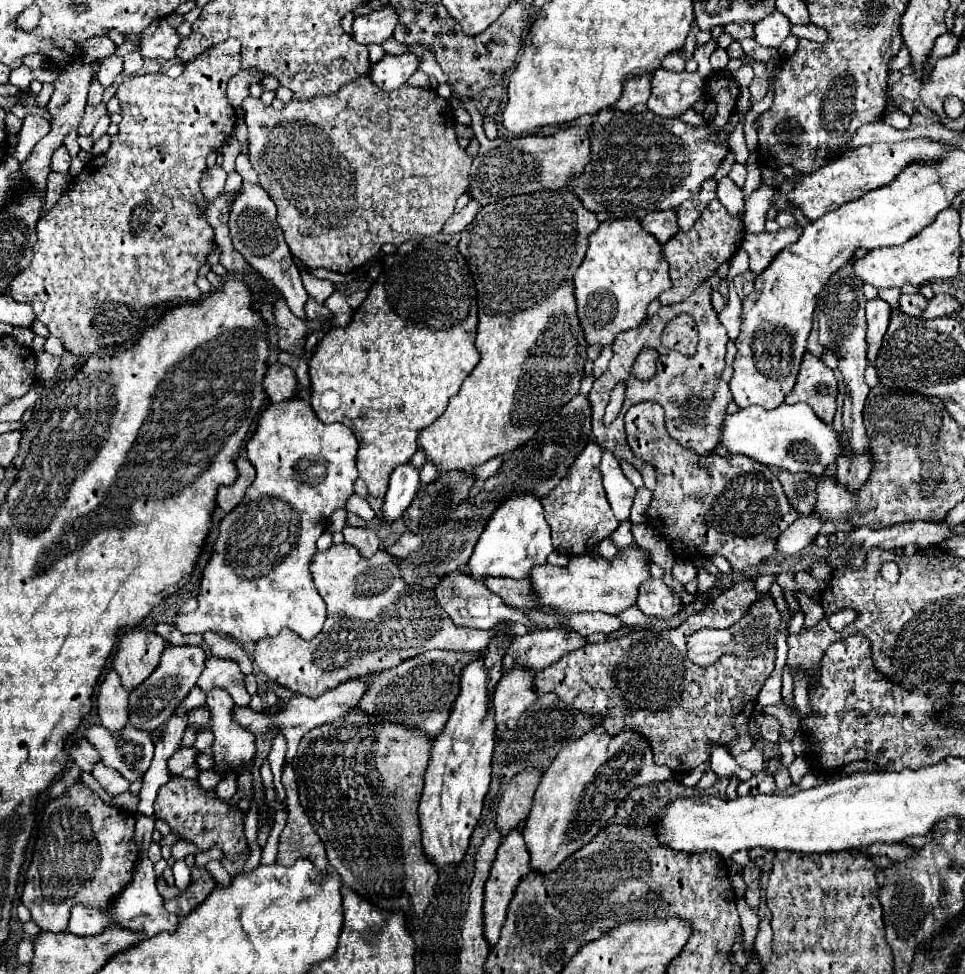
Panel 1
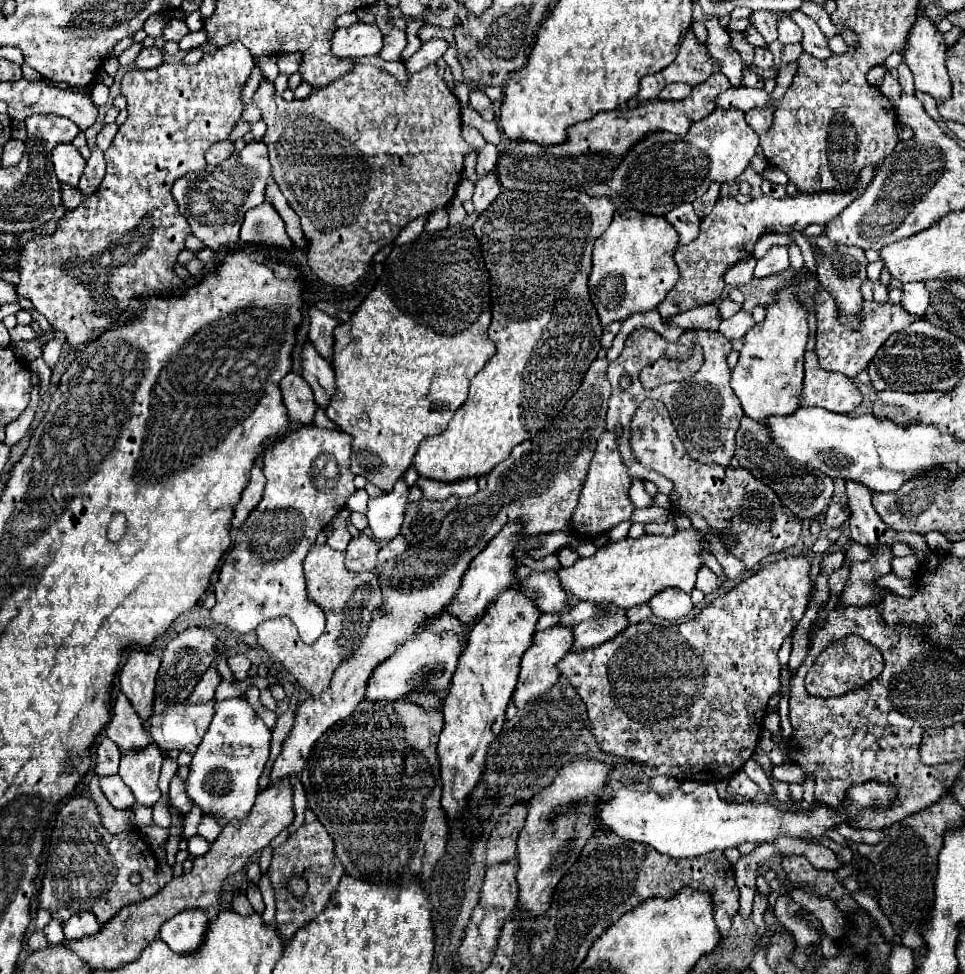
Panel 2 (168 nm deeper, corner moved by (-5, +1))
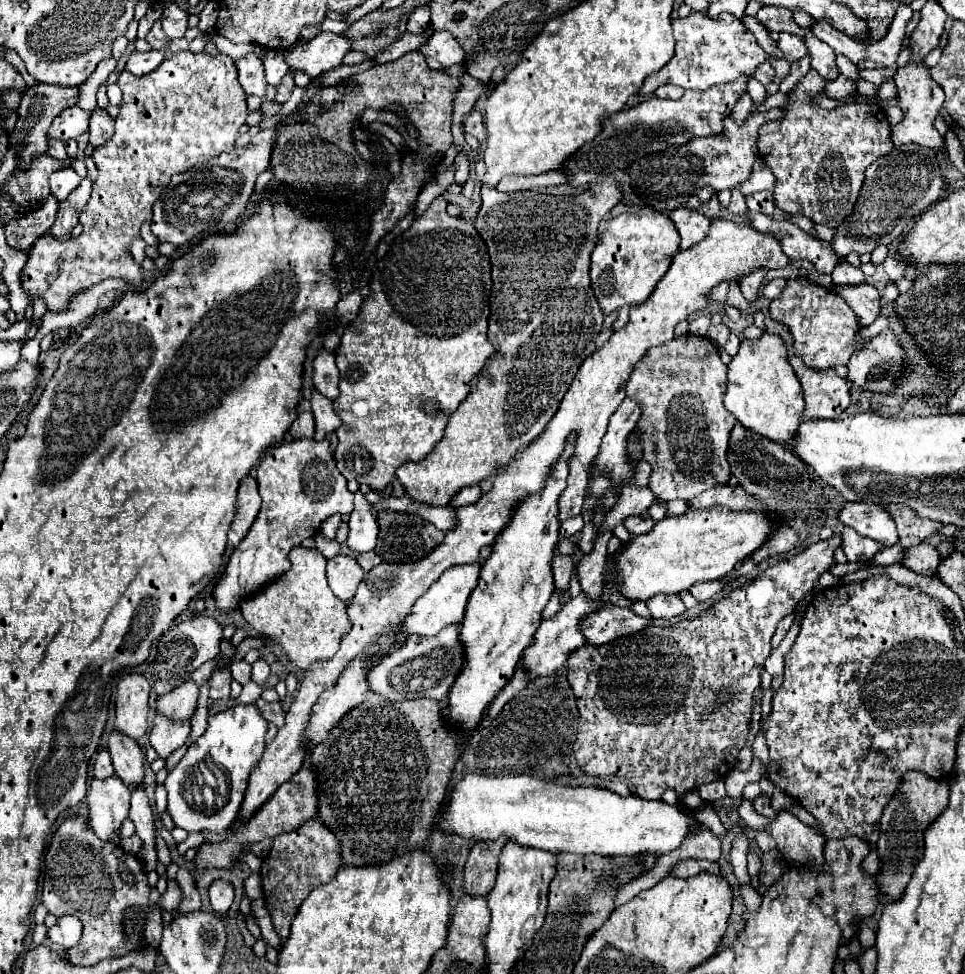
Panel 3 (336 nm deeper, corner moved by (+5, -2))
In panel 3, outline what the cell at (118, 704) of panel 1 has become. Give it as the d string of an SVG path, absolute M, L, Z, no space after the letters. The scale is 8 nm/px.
M114 730L108 738L108 752L114 762L116 776L122 778L128 786L136 786L144 778L144 752L136 740Z

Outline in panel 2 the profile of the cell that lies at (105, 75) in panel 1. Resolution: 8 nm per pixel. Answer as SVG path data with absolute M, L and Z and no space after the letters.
M134 43L134 45L130 45L122 55L120 55L120 65L130 65L130 63L134 63L134 59L138 57L138 53L142 51L142 43Z

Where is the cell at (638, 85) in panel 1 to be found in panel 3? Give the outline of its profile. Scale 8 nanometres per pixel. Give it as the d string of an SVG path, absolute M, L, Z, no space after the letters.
M692 12L688 18L672 20L672 26L676 38L676 54L662 70L650 74L644 80L640 88L642 96L650 96L658 86L670 82L686 90L706 90L714 84L734 82L740 76L750 78L754 68L766 60L766 52L732 14L720 14L718 20L710 20L706 12Z

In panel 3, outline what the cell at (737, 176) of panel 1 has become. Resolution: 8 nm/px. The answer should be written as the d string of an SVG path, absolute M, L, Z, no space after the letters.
M740 190L732 192L732 202L728 204L728 210L732 214L744 214L746 212L746 198L744 198L744 194Z

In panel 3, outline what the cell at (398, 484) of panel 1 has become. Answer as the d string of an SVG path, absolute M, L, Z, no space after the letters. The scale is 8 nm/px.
M360 492L354 494L354 510L348 520L350 534L346 546L356 552L370 552L378 542L378 518L374 506L362 498Z

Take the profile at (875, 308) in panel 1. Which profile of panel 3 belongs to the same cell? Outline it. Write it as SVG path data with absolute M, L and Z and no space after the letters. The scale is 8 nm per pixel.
M844 262L842 266L838 266L838 270L834 270L832 282L836 286L858 286L858 284L866 284L862 270L850 266L848 262Z

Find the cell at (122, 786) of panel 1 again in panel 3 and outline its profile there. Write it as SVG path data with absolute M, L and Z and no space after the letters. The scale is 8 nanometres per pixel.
M110 776L106 780L94 778L86 802L90 808L90 826L98 838L106 842L128 818L130 788L118 776Z

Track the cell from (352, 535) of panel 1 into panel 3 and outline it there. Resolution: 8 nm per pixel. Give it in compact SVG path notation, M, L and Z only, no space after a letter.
M336 554L328 560L328 584L332 592L342 600L350 600L354 596L362 576L364 570L354 556Z

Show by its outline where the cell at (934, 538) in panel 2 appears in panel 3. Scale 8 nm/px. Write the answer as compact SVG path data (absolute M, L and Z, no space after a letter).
M848 502L838 512L838 522L854 528L858 534L868 536L882 546L894 546L898 544L898 532L896 524L890 518L890 514L880 504L858 504Z

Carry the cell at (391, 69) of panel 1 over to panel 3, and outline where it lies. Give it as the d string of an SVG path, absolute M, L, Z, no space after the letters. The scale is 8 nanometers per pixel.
M442 30L442 32L434 32L428 42L424 42L420 48L418 48L420 54L424 54L426 58L432 56L436 58L442 66L454 66L454 64L460 64L462 62L462 48L458 46L458 42L452 38L450 32Z

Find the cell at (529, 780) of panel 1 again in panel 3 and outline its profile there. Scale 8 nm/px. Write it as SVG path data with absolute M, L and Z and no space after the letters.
M500 836L492 842L476 842L470 850L466 870L464 870L464 890L470 894L488 894L494 888L496 870L498 870L498 856L504 844L508 842L506 836Z

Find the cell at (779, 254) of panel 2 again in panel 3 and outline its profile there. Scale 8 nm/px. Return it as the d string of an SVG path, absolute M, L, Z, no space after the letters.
M760 266L758 270L752 270L750 274L738 278L738 286L740 286L742 294L746 296L746 300L756 300L756 294L758 294L758 290L760 290L762 280L766 278L766 274L768 274L768 268Z

